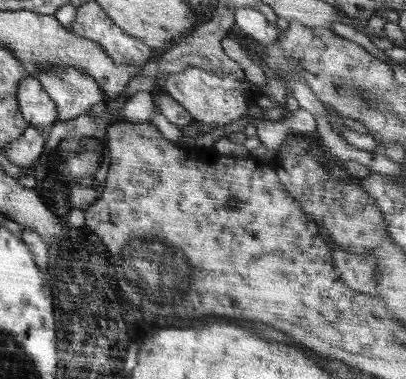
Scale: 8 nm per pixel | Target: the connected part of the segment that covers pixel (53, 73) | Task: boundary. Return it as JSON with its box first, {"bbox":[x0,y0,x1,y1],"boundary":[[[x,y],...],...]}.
{"bbox":[36,67,104,122],"boundary":[[[79,67],[39,69],[36,79],[56,104],[58,122],[83,116],[92,105],[104,101],[104,92],[100,90],[98,82]]]}

